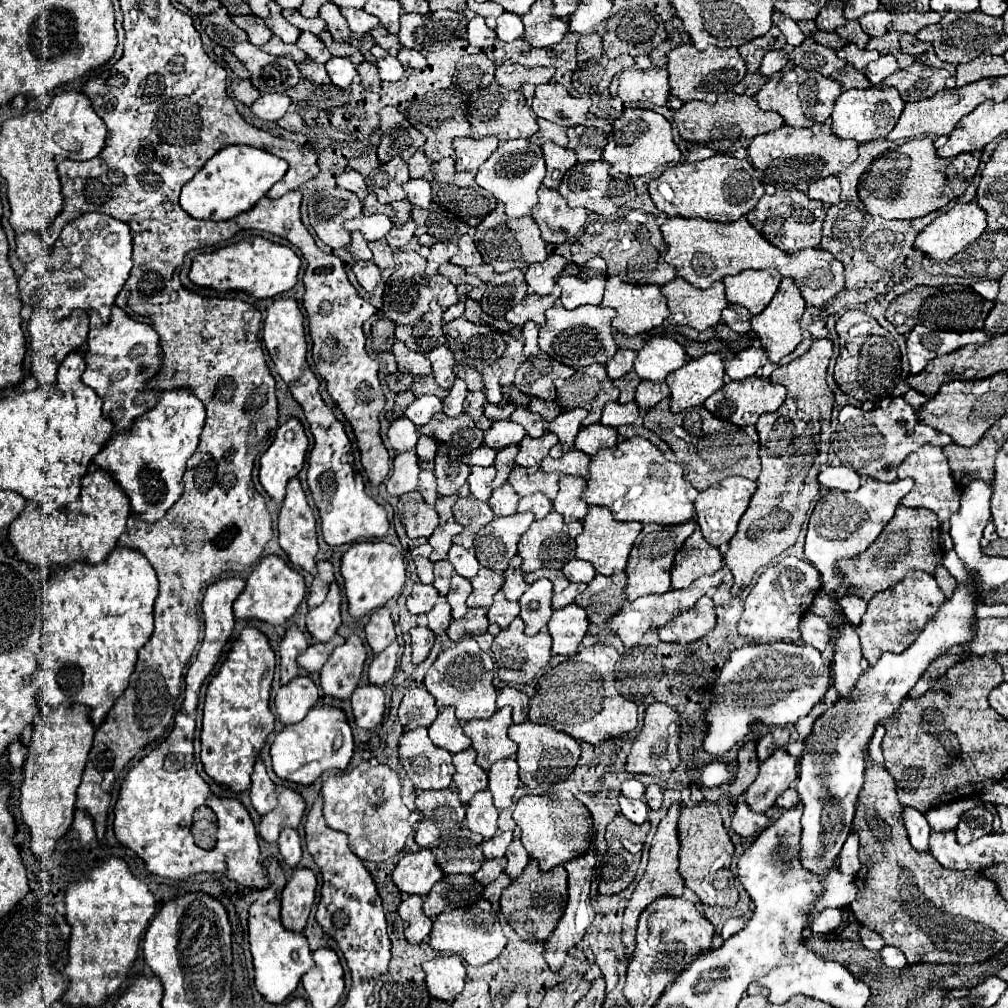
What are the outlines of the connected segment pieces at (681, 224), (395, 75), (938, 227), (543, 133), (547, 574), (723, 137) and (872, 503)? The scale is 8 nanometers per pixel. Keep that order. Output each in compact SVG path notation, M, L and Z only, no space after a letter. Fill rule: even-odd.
M673 217L661 225L663 241L667 243L665 263L675 267L677 275L683 277L693 287L711 287L715 281L723 281L729 275L737 275L745 269L777 269L781 277L791 277L801 291L807 305L821 307L831 297L835 297L843 285L843 263L837 261L829 251L823 249L801 249L795 253L785 253L771 245L745 217L735 223L717 223L705 219L685 219Z
M373 45L373 49L371 49L371 53L375 55L375 59L377 59L377 69L379 69L379 77L383 79L383 81L397 81L397 79L401 79L401 75L403 75L403 65L399 63L399 59L397 57L391 57L391 55L387 55L385 53L385 49L381 49L379 45Z
M957 203L953 209L949 209L947 213L943 213L941 217L937 217L931 225L927 225L915 239L913 247L921 253L925 253L925 257L929 259L937 259L937 261L947 261L951 259L955 253L959 253L963 247L967 247L969 243L973 243L985 229L987 229L987 213L977 205L977 203Z
M537 119L537 125L539 125L539 131L533 135L533 141L535 145L543 145L545 141L553 141L561 147L567 145L567 135L565 135L565 127L561 125L555 125L555 123L549 123L545 119Z
M537 569L537 571L533 571L533 573L527 573L527 575L525 575L525 581L527 581L527 583L533 583L533 581L537 581L537 579L543 579L543 577L553 583L553 593L561 593L561 591L569 585L569 581L565 579L563 571L553 571L553 569Z
M723 93L721 97L717 97L715 103L691 101L691 103L685 103L679 111L675 111L675 125L683 141L701 143L721 155L733 153L741 147L749 147L757 135L771 133L779 129L783 123L785 121L779 113L761 111L753 97L737 95L737 93Z
M867 479L855 493L833 489L817 501L805 537L805 559L809 559L819 569L819 573L823 575L823 589L833 597L835 603L837 603L835 587L841 585L841 577L843 577L835 569L835 561L863 553L879 537L883 527L893 517L899 501L911 489L913 489L911 479L897 479L893 483Z

